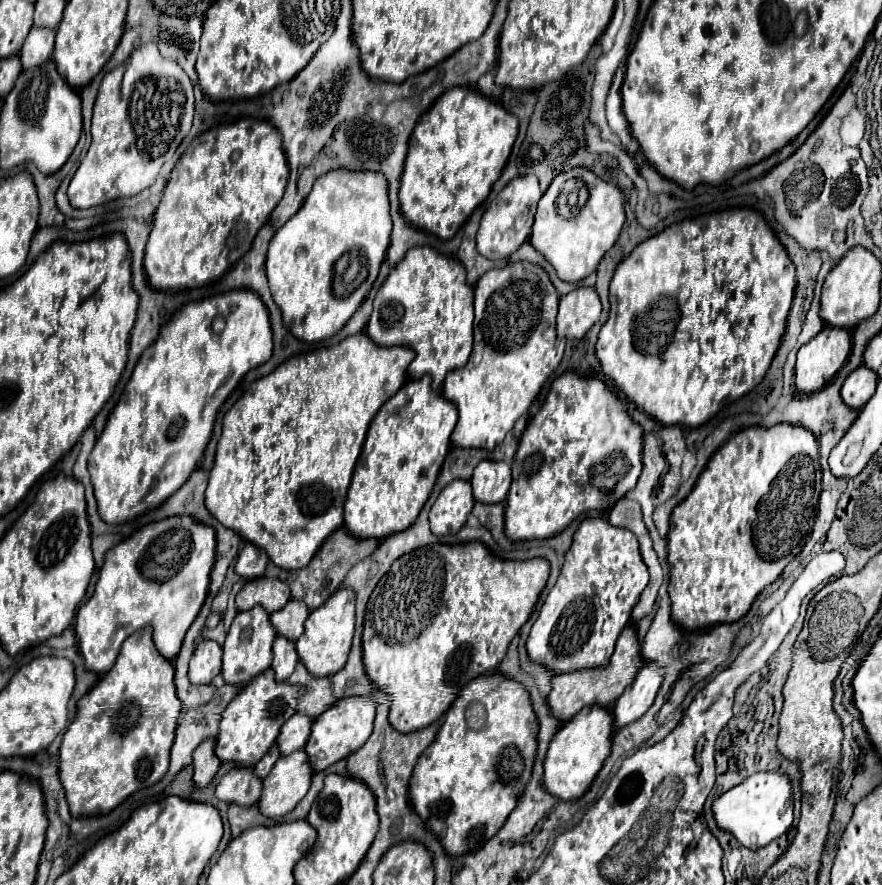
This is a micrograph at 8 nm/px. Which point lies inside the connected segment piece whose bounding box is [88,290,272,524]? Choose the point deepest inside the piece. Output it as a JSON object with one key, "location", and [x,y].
{"location":[153,440]}

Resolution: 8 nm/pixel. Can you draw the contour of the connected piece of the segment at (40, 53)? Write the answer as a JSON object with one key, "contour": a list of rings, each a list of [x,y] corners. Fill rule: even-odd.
{"contour":[[[34,26],[20,50],[22,66],[32,68],[32,66],[40,66],[42,62],[48,62],[54,50],[54,36],[56,36],[54,30]]]}

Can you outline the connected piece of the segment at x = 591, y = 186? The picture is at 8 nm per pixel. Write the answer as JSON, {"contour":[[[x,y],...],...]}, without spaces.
{"contour":[[[588,168],[558,174],[538,202],[530,242],[546,256],[564,282],[578,282],[592,274],[602,256],[614,246],[624,224],[624,200],[618,186],[604,182]]]}

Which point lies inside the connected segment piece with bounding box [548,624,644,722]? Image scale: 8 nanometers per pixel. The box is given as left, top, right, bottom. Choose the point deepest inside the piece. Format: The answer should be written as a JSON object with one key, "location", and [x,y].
{"location":[570,692]}

